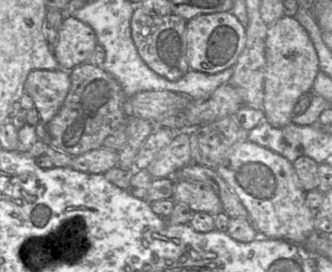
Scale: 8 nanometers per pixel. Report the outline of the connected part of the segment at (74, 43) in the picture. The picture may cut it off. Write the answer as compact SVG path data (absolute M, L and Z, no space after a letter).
M74 17L64 19L52 52L62 70L71 71L87 63L97 45L97 37L91 26Z

